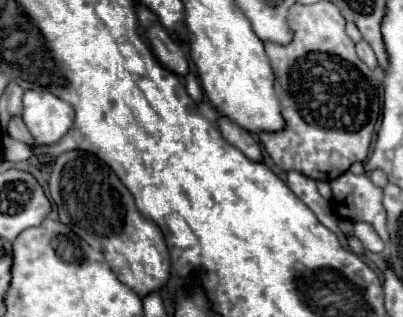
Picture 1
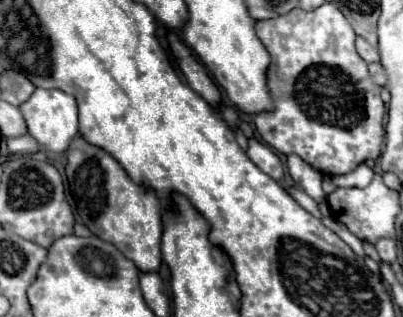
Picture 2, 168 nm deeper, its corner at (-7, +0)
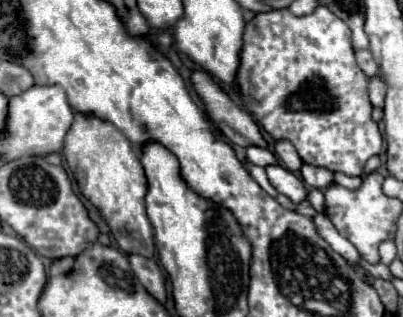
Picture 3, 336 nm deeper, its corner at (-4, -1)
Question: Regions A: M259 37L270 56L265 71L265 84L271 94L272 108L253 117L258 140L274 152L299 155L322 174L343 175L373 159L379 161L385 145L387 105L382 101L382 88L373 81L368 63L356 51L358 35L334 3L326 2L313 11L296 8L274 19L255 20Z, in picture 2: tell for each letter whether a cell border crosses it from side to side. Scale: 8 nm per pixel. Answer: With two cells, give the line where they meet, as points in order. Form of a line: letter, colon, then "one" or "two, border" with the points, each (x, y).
A: one

